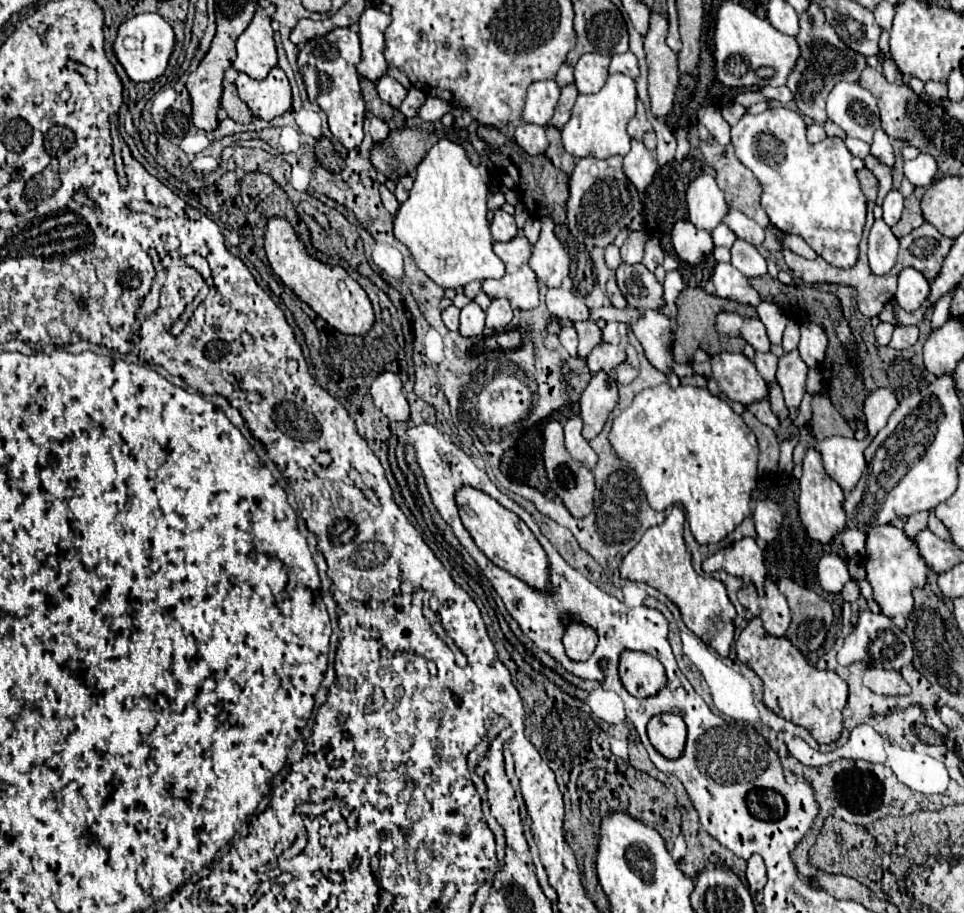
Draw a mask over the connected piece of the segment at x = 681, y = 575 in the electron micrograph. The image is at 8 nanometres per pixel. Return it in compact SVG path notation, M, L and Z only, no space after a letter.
M674 506L666 516L664 524L646 530L642 540L630 550L630 554L620 564L620 576L632 582L644 582L672 600L682 614L684 624L708 646L712 646L720 656L730 654L734 642L735 607L726 596L726 588L720 580L698 576L690 564L690 554L686 550L684 538L684 510Z

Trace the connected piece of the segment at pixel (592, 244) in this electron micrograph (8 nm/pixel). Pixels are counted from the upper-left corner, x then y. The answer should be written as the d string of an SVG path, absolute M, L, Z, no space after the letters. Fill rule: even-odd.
M612 156L606 160L582 158L570 176L570 198L566 204L570 234L590 252L600 246L606 248L614 242L620 230L628 228L632 218L640 214L642 204L638 190L626 178L622 170L622 156Z

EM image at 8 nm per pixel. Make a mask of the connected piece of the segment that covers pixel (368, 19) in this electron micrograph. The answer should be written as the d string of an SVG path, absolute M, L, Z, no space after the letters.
M366 8L360 16L360 42L362 42L362 60L356 66L358 74L370 82L378 82L388 66L384 60L384 30L390 24L390 16L378 8Z

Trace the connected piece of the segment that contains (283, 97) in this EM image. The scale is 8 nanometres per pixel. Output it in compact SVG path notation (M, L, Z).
M276 66L264 80L254 80L248 74L236 78L240 100L262 120L272 120L284 114L292 104L292 92L286 74Z

